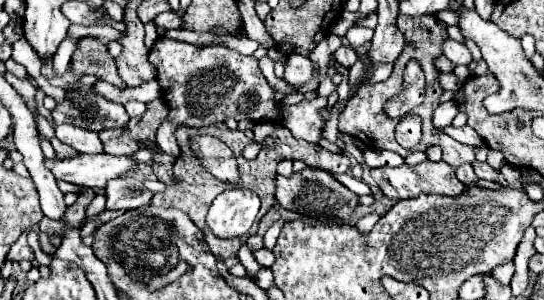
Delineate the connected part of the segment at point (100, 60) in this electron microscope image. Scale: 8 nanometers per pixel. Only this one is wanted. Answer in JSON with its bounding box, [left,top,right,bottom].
[70,38,124,88]

